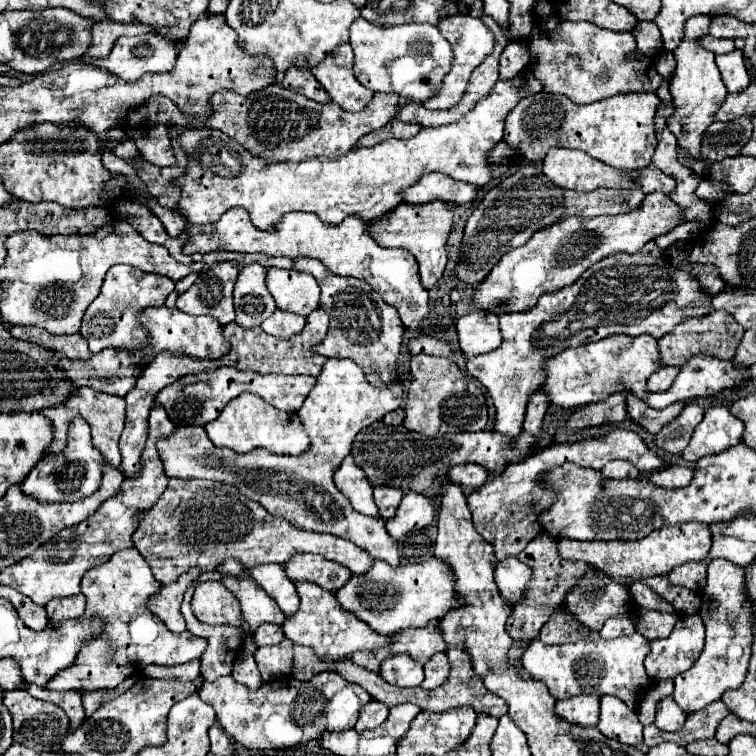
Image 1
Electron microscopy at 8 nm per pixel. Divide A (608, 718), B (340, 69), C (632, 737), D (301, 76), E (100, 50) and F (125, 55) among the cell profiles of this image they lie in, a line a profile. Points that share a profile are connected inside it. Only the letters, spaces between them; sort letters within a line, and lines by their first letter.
A C
B
D
E
F

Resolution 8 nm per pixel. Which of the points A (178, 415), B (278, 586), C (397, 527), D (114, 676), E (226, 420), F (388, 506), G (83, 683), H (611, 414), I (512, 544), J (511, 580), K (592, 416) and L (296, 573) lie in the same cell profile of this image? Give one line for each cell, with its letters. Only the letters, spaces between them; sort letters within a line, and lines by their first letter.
A
B
C
D G
E
F
H K
I
J
L

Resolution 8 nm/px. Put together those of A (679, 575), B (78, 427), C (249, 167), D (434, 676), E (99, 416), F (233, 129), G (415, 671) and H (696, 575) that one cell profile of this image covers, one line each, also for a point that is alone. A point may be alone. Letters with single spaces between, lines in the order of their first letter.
A H
B
C
D
E
F
G

